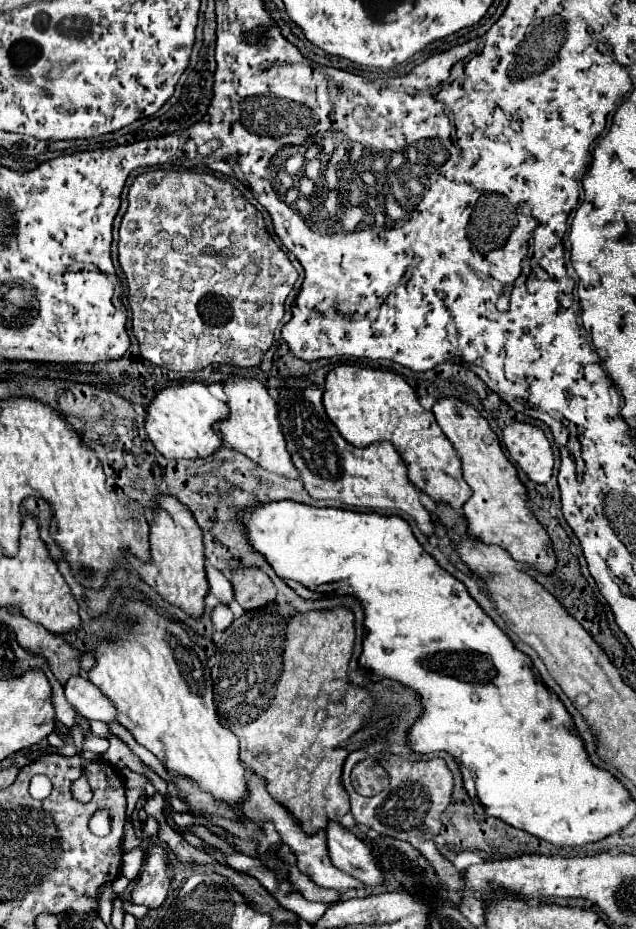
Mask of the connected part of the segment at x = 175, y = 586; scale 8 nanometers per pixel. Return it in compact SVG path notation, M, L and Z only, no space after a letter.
M157 495L157 503L151 515L153 515L149 517L151 561L145 563L131 553L125 553L125 557L131 569L135 569L145 583L155 587L165 601L181 607L185 613L193 617L201 617L205 607L205 595L209 591L209 585L205 579L205 555L203 555L201 529L193 513L187 511L187 507L173 495Z

